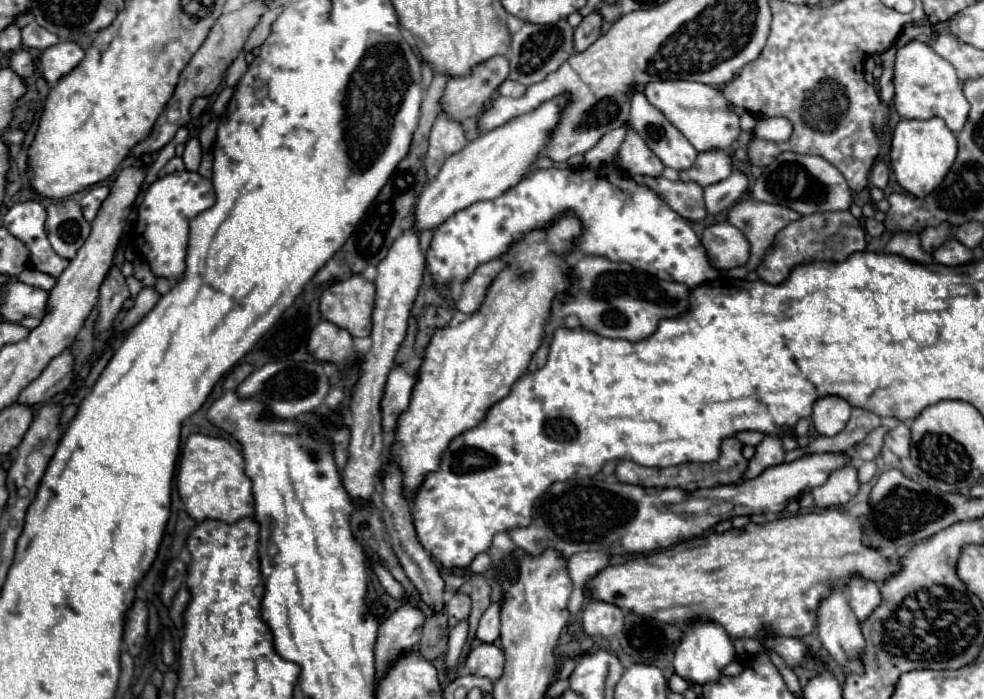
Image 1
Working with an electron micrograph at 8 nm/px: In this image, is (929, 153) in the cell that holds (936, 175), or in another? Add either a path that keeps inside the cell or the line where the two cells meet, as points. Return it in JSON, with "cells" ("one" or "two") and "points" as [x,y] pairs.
{"cells":"one","points":[[929,164]]}

